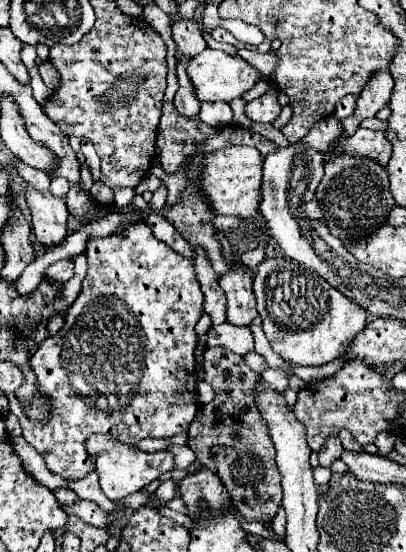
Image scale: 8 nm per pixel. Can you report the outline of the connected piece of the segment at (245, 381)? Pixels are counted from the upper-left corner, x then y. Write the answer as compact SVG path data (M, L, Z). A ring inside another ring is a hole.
M207 348L203 368L205 380L215 390L215 398L201 406L195 422L189 426L187 444L197 454L197 460L221 478L231 494L233 506L247 522L271 522L281 508L283 490L267 422L263 422L255 406L255 386L259 386L261 376L245 364L243 356L223 348Z

